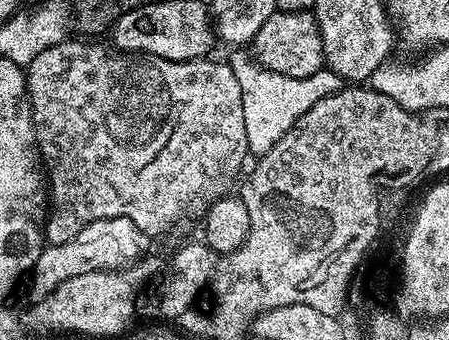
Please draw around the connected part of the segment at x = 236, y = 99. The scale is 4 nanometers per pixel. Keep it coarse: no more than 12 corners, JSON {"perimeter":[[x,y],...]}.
{"perimeter":[[60,41],[27,67],[46,174],[161,233],[251,149],[243,81]]}

